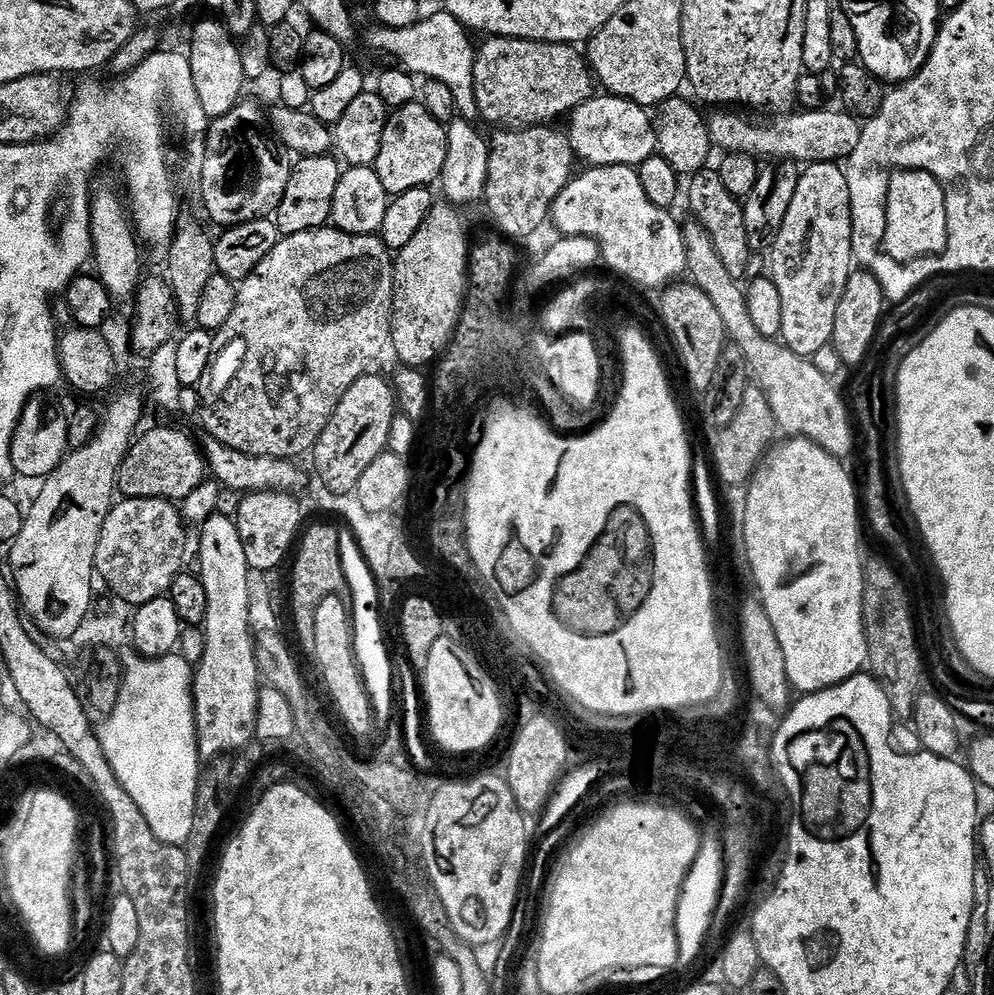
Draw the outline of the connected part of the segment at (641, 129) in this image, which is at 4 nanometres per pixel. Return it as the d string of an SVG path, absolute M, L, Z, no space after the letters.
M596 94L592 99L587 100L582 106L574 109L570 113L572 125L566 128L566 135L572 141L572 150L581 161L585 160L585 165L605 168L615 164L627 164L629 166L639 166L657 155L656 130L653 117L649 109L643 108L641 104L635 104L629 100L624 100L620 96L611 94Z

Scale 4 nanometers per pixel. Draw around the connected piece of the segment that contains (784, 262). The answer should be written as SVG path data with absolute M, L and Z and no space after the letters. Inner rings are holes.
M812 162L801 171L794 200L770 257L770 277L782 298L779 339L794 354L816 358L832 343L834 314L838 314L842 290L846 290L846 282L854 271L850 186L848 173L839 163Z

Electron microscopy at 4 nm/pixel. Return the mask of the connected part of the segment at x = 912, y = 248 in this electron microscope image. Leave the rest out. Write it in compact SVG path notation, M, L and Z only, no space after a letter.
M898 174L892 182L890 193L890 208L888 211L888 236L884 234L880 254L894 258L900 263L909 263L914 258L919 260L942 260L948 256L950 238L946 238L946 204L944 188L936 184L936 178L931 174Z

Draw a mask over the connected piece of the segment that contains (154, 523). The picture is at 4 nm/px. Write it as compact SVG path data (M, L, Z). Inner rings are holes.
M121 499L113 505L103 523L102 537L95 551L96 570L102 573L109 591L137 608L167 595L174 578L185 567L188 530L179 507L164 499Z

